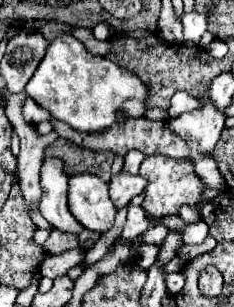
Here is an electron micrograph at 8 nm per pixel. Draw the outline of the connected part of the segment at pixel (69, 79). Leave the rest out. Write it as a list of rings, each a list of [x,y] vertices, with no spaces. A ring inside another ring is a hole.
[[[62,35],[50,43],[46,57],[26,85],[26,93],[54,119],[68,123],[80,133],[102,133],[120,119],[140,119],[146,113],[146,85],[106,57],[94,57],[86,47]]]

